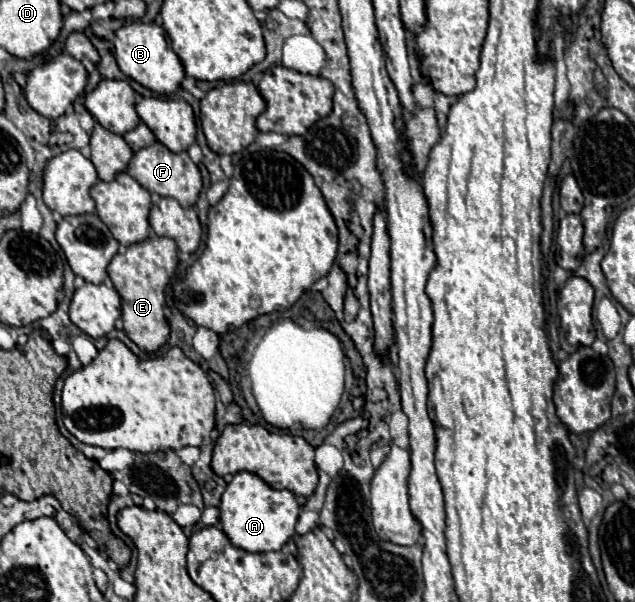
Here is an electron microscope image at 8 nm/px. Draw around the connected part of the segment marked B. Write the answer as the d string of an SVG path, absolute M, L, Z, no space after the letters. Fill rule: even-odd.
M130 22L130 24L122 26L120 30L116 30L114 48L116 48L114 56L116 56L120 70L156 94L174 94L186 76L184 64L172 52L162 26L144 24L144 22Z

